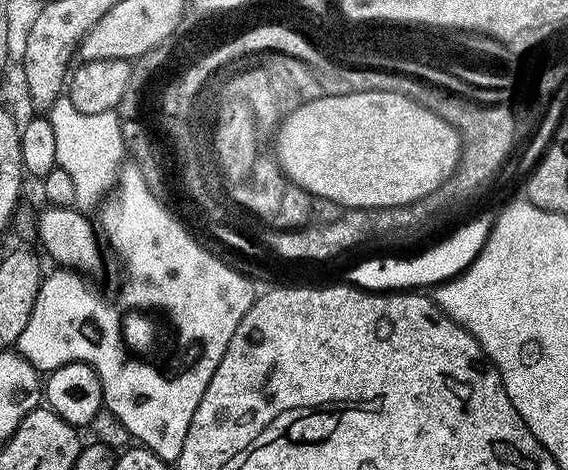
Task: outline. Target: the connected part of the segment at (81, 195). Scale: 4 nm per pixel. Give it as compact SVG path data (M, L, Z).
M68 95L59 96L54 100L51 106L48 108L47 116L50 121L50 125L53 127L53 134L56 137L56 152L57 152L57 163L56 166L65 169L67 173L69 173L69 178L73 181L73 191L74 191L74 204L83 211L89 211L89 208L96 208L102 198L104 198L113 188L115 183L118 182L119 172L121 170L121 166L123 161L121 161L122 157L125 157L125 144L123 142L122 137L122 122L118 118L116 112L114 110L107 111L99 114L89 114L89 113L81 113L81 111L77 111L75 109L75 105L73 105L71 99Z

